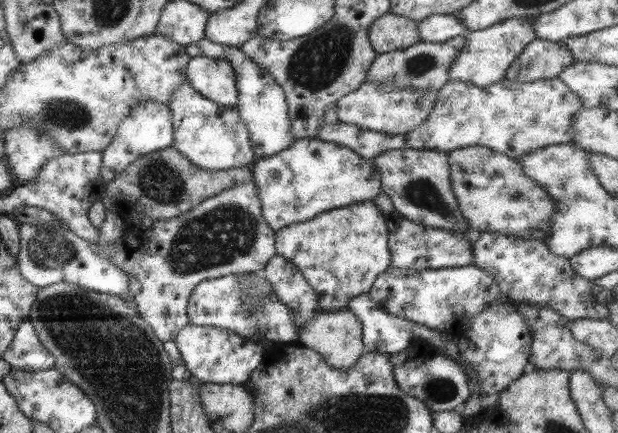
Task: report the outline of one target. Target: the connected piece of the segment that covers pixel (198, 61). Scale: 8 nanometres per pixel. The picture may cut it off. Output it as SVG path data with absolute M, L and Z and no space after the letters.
M204 56L191 58L187 82L200 95L224 107L237 107L238 88L233 67L226 60Z

